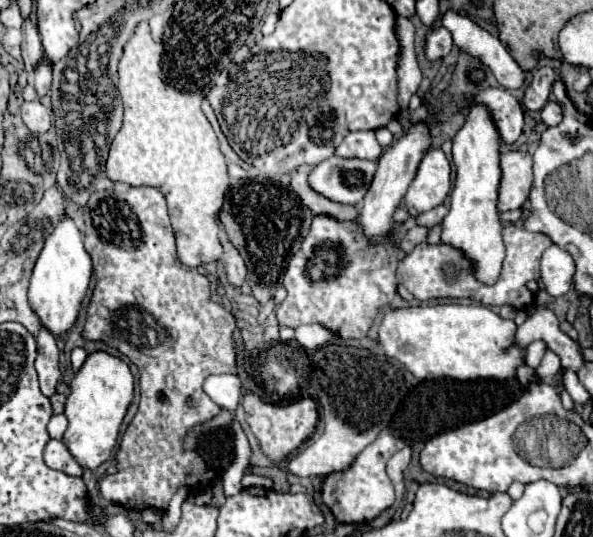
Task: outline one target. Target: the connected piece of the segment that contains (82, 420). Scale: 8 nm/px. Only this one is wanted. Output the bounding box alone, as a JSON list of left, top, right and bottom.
[63,350,135,470]

